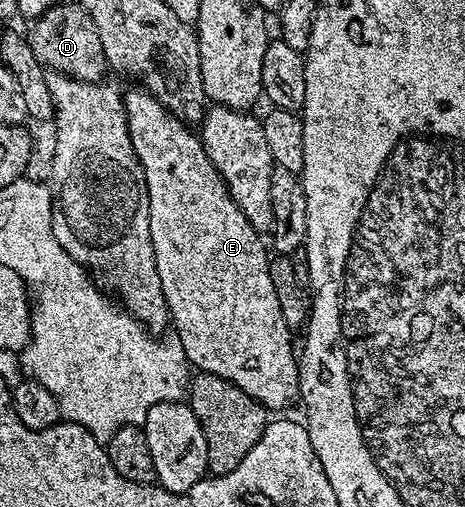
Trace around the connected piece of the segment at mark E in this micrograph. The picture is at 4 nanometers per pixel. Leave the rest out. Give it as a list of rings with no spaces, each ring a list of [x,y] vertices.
[[[145,89],[139,91],[126,92],[123,95],[123,112],[127,114],[127,128],[131,138],[131,147],[135,151],[135,156],[139,159],[139,164],[143,166],[145,173],[145,185],[149,193],[149,233],[153,237],[153,253],[157,261],[157,277],[161,277],[161,289],[165,293],[165,301],[169,312],[170,322],[173,324],[173,331],[179,334],[177,338],[178,346],[182,347],[183,354],[192,368],[200,372],[216,375],[241,389],[249,397],[253,397],[265,409],[271,407],[279,411],[282,407],[287,407],[291,402],[299,399],[299,359],[297,358],[297,347],[291,344],[292,328],[285,325],[285,317],[281,317],[281,304],[277,302],[277,292],[273,289],[273,280],[269,278],[269,254],[263,248],[260,232],[245,221],[245,213],[237,209],[225,181],[217,173],[213,161],[203,148],[203,140],[198,134],[195,135],[190,126],[185,124],[175,115],[170,115],[166,109],[155,100]]]

